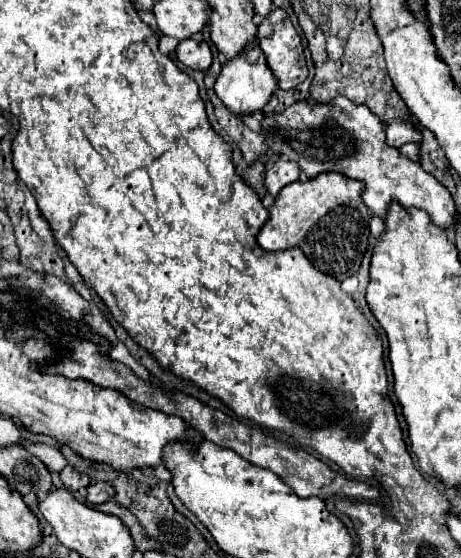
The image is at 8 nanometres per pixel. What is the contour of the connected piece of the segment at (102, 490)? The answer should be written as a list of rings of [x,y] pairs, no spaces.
[[[98,481],[98,483],[90,483],[88,485],[88,495],[86,495],[86,501],[92,503],[92,505],[100,505],[100,503],[106,503],[114,497],[114,487],[110,483],[104,483],[104,481]]]

